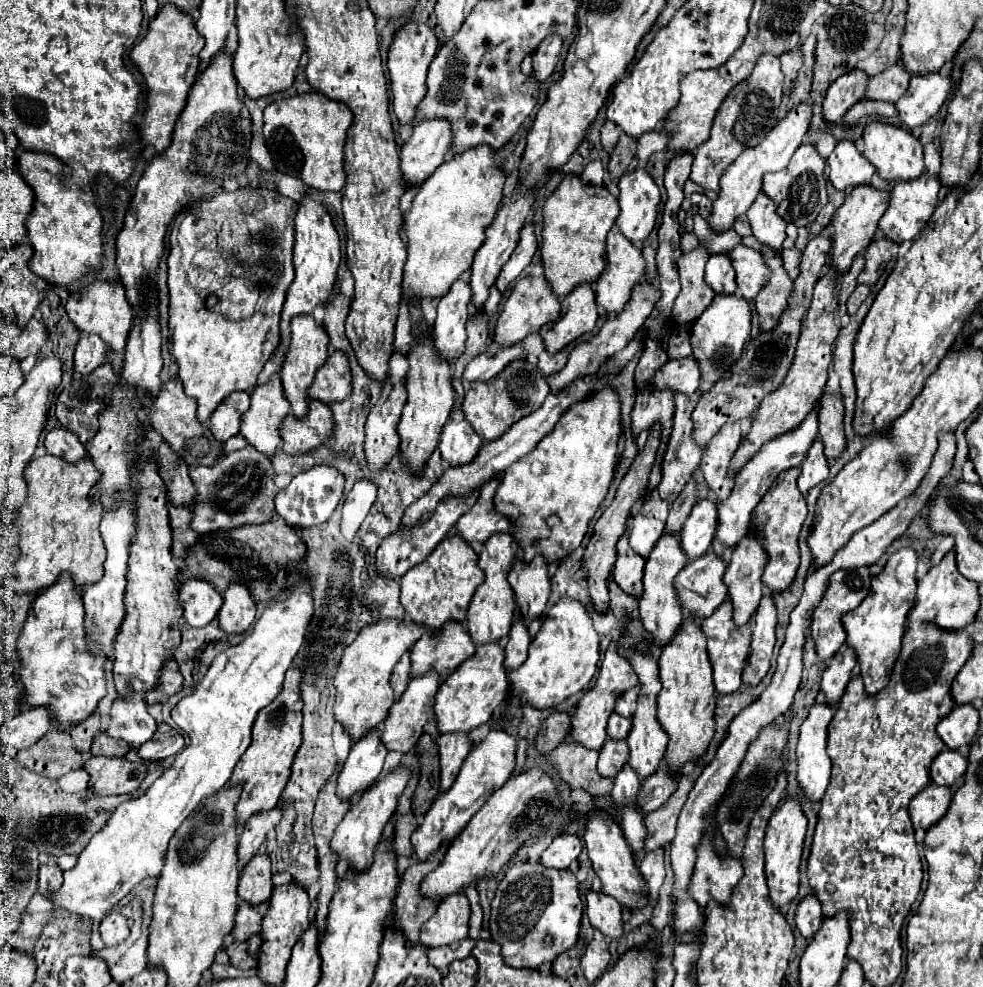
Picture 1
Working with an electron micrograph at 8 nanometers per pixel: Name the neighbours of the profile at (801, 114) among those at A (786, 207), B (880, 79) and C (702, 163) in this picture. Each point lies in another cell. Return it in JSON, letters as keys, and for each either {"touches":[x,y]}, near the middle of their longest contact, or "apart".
{"A":{"touches":[780,169]},"B":"apart","C":{"touches":[742,152]}}

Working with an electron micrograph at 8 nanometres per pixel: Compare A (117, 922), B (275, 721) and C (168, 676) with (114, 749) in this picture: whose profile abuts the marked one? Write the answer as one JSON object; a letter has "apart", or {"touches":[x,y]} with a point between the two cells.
{"A":"apart","B":"apart","C":"apart"}

